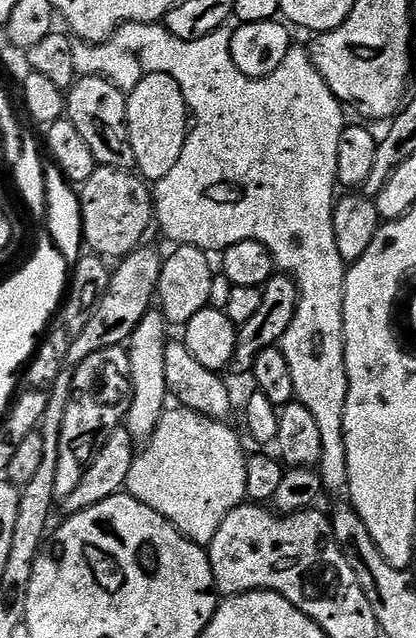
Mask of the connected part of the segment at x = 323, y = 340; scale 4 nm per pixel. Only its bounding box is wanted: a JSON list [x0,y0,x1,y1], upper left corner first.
[73,23,348,492]

